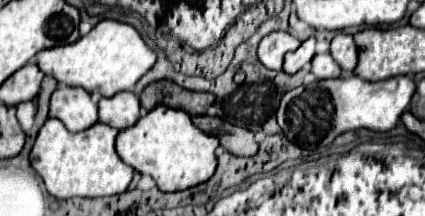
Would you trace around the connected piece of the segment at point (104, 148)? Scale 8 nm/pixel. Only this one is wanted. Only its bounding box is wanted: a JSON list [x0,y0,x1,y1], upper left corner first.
[29,118,135,198]

